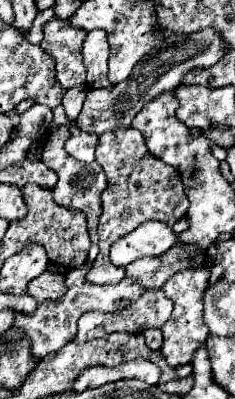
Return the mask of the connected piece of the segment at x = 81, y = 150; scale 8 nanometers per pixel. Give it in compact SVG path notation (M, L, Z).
M71 120L71 136L69 140L65 142L65 150L69 156L85 162L85 164L91 164L95 160L95 148L97 148L97 142L99 142L99 136L97 134L89 134L89 132L83 132L75 120Z

